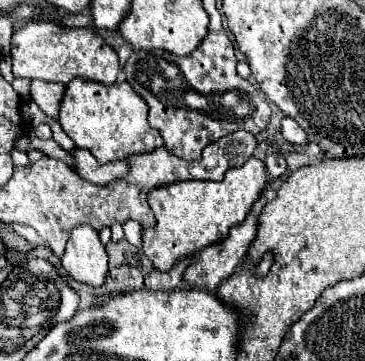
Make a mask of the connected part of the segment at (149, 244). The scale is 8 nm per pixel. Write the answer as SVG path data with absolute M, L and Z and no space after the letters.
M251 156L241 168L231 168L221 182L189 180L165 188L155 188L149 194L149 206L157 218L157 228L143 230L143 252L159 272L169 272L175 262L199 252L205 246L219 244L229 236L229 230L241 224L253 204L271 186L271 176L263 160Z

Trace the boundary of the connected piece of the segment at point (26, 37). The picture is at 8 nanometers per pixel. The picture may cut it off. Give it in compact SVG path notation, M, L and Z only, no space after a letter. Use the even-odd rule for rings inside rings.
M31 20L11 36L13 76L27 80L47 80L69 84L73 78L85 78L101 84L113 84L119 72L115 50L89 28L53 28L45 20Z

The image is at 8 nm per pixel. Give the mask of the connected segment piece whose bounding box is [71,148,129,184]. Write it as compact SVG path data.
M73 148L71 156L73 156L75 172L83 180L93 182L93 184L107 184L109 180L117 180L117 178L125 176L125 172L129 170L123 160L99 166L99 162L93 158L93 154L89 150L85 150L85 148Z

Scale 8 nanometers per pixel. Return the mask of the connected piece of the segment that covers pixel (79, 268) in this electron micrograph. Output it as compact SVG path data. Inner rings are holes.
M75 228L61 256L61 266L69 278L89 286L101 286L107 278L107 252L99 242L99 234L93 228Z

